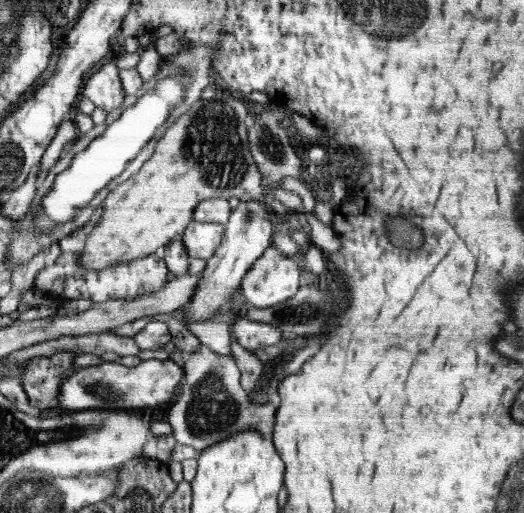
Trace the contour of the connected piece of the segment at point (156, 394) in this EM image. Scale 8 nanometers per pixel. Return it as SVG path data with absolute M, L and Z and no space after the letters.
M148 359L132 368L118 361L100 362L76 370L63 381L59 407L70 412L154 408L175 398L183 376L184 369L172 359Z

